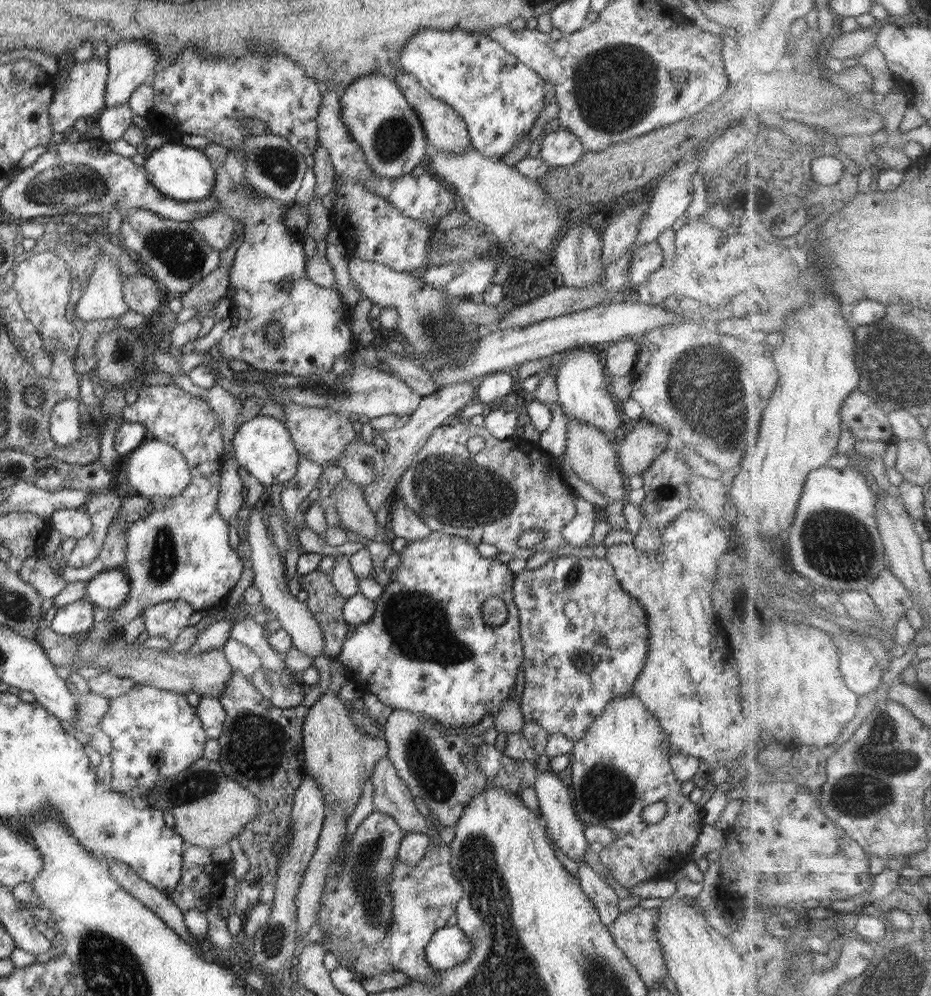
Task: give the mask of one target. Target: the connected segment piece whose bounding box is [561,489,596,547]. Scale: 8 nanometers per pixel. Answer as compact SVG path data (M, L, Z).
M572 489L572 494L575 498L577 513L568 526L561 530L561 534L566 539L568 546L590 546L592 530L596 524L594 505L585 501L574 489Z

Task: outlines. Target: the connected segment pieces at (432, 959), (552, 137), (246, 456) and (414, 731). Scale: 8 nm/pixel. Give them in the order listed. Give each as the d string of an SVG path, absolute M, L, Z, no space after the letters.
M457 926L440 928L425 948L426 962L436 971L443 971L463 963L472 945Z
M568 129L551 131L541 139L538 156L550 166L572 166L586 150L581 140Z
M259 414L243 422L232 438L234 457L241 469L246 469L254 475L261 484L283 484L288 482L304 467L302 457L295 447L293 438L286 425L277 418Z
M395 709L384 728L387 757L398 776L414 797L424 800L444 826L452 828L472 799L484 791L486 783L520 796L520 787L534 787L539 773L530 761L506 756L495 744L484 743L484 736L466 737L468 728L446 728L420 713Z

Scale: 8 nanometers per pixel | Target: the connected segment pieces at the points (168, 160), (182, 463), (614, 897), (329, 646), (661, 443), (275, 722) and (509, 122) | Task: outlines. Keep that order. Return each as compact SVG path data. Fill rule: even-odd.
M164 143L151 149L145 157L144 167L148 181L168 198L178 201L200 201L209 198L214 190L216 171L204 150L188 147L182 143Z
M146 438L138 448L135 448L126 462L127 481L140 496L151 498L158 502L163 498L174 498L190 486L192 471L186 458L171 444L160 442L158 439Z
M580 859L577 865L581 889L597 908L600 922L606 928L609 928L620 914L618 910L618 894L584 859Z
M325 567L302 577L300 585L308 592L305 603L324 633L324 656L338 657L349 625L343 617L346 598L335 589Z
M640 420L632 432L626 433L626 439L622 441L622 445L616 446L620 472L626 476L641 476L642 472L652 464L652 461L668 449L668 438L667 430L654 423Z
M234 674L228 680L228 686L220 694L219 701L226 712L226 720L221 735L217 738L221 748L221 755L217 761L226 775L236 780L238 784L242 784L244 789L250 790L254 797L260 801L257 817L245 824L244 830L241 830L237 836L241 850L248 858L250 866L242 880L235 885L236 899L234 904L227 910L231 915L239 910L247 912L254 905L260 903L261 900L258 899L258 896L260 896L262 886L268 883L272 884L275 880L278 864L276 855L273 853L273 846L289 828L289 816L294 806L294 796L298 786L304 782L303 776L306 770L304 766L302 726L304 718L310 712L310 708L298 705L296 708L280 709L266 700L256 690L256 686L249 679L240 676L240 674Z
M421 28L403 46L398 60L402 69L413 74L430 94L449 104L464 119L472 146L489 157L502 158L510 152L517 145L518 139L530 132L545 108L545 80L484 33Z

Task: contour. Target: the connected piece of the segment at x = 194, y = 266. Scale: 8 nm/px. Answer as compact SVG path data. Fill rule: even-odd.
M142 209L130 211L120 225L119 240L127 251L148 264L169 296L180 296L219 268L220 252L212 249L189 223L176 222Z

